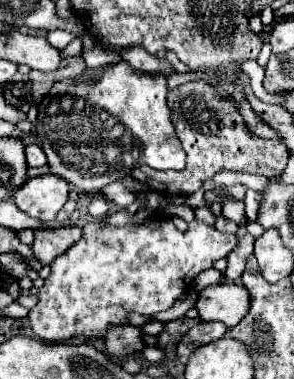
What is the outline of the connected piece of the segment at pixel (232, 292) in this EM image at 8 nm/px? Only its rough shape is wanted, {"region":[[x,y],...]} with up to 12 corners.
{"region":[[235,283],[199,293],[203,321],[235,327],[249,311],[249,291]]}

